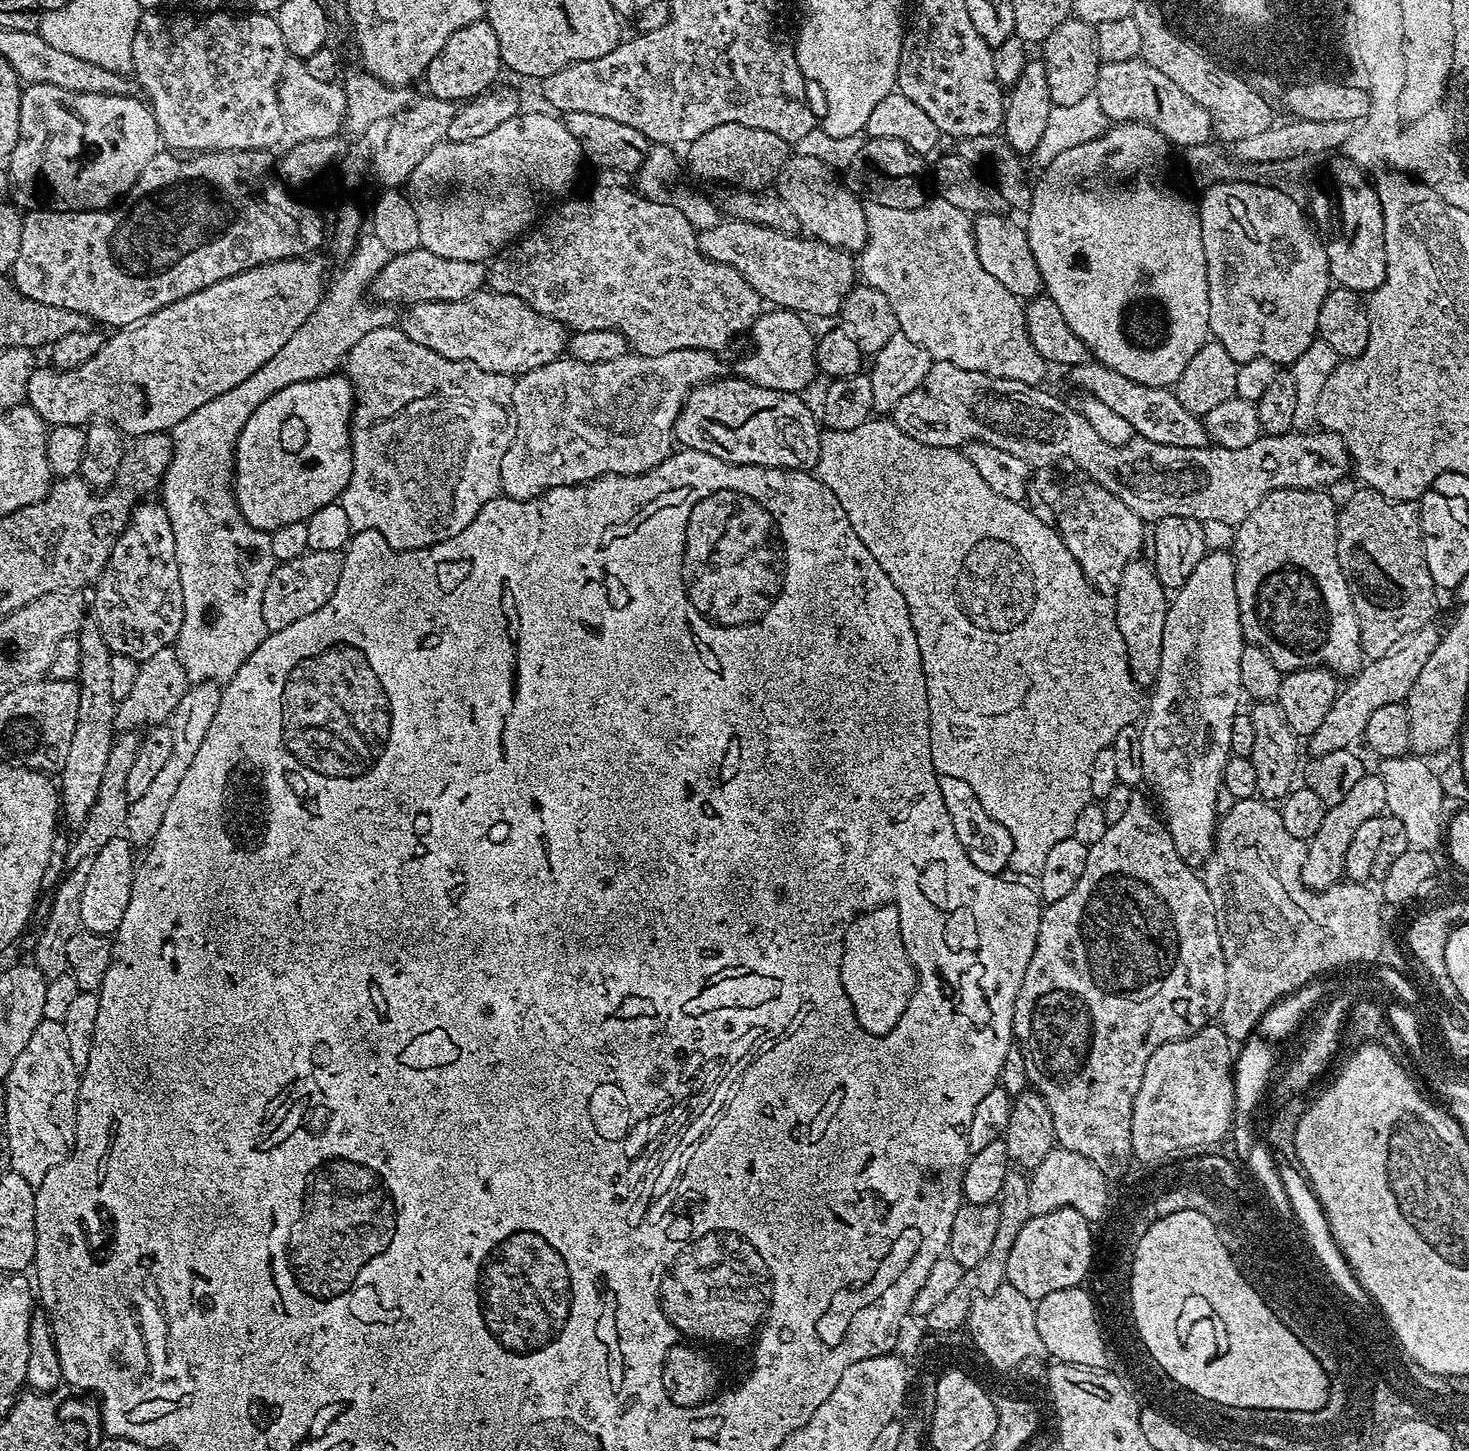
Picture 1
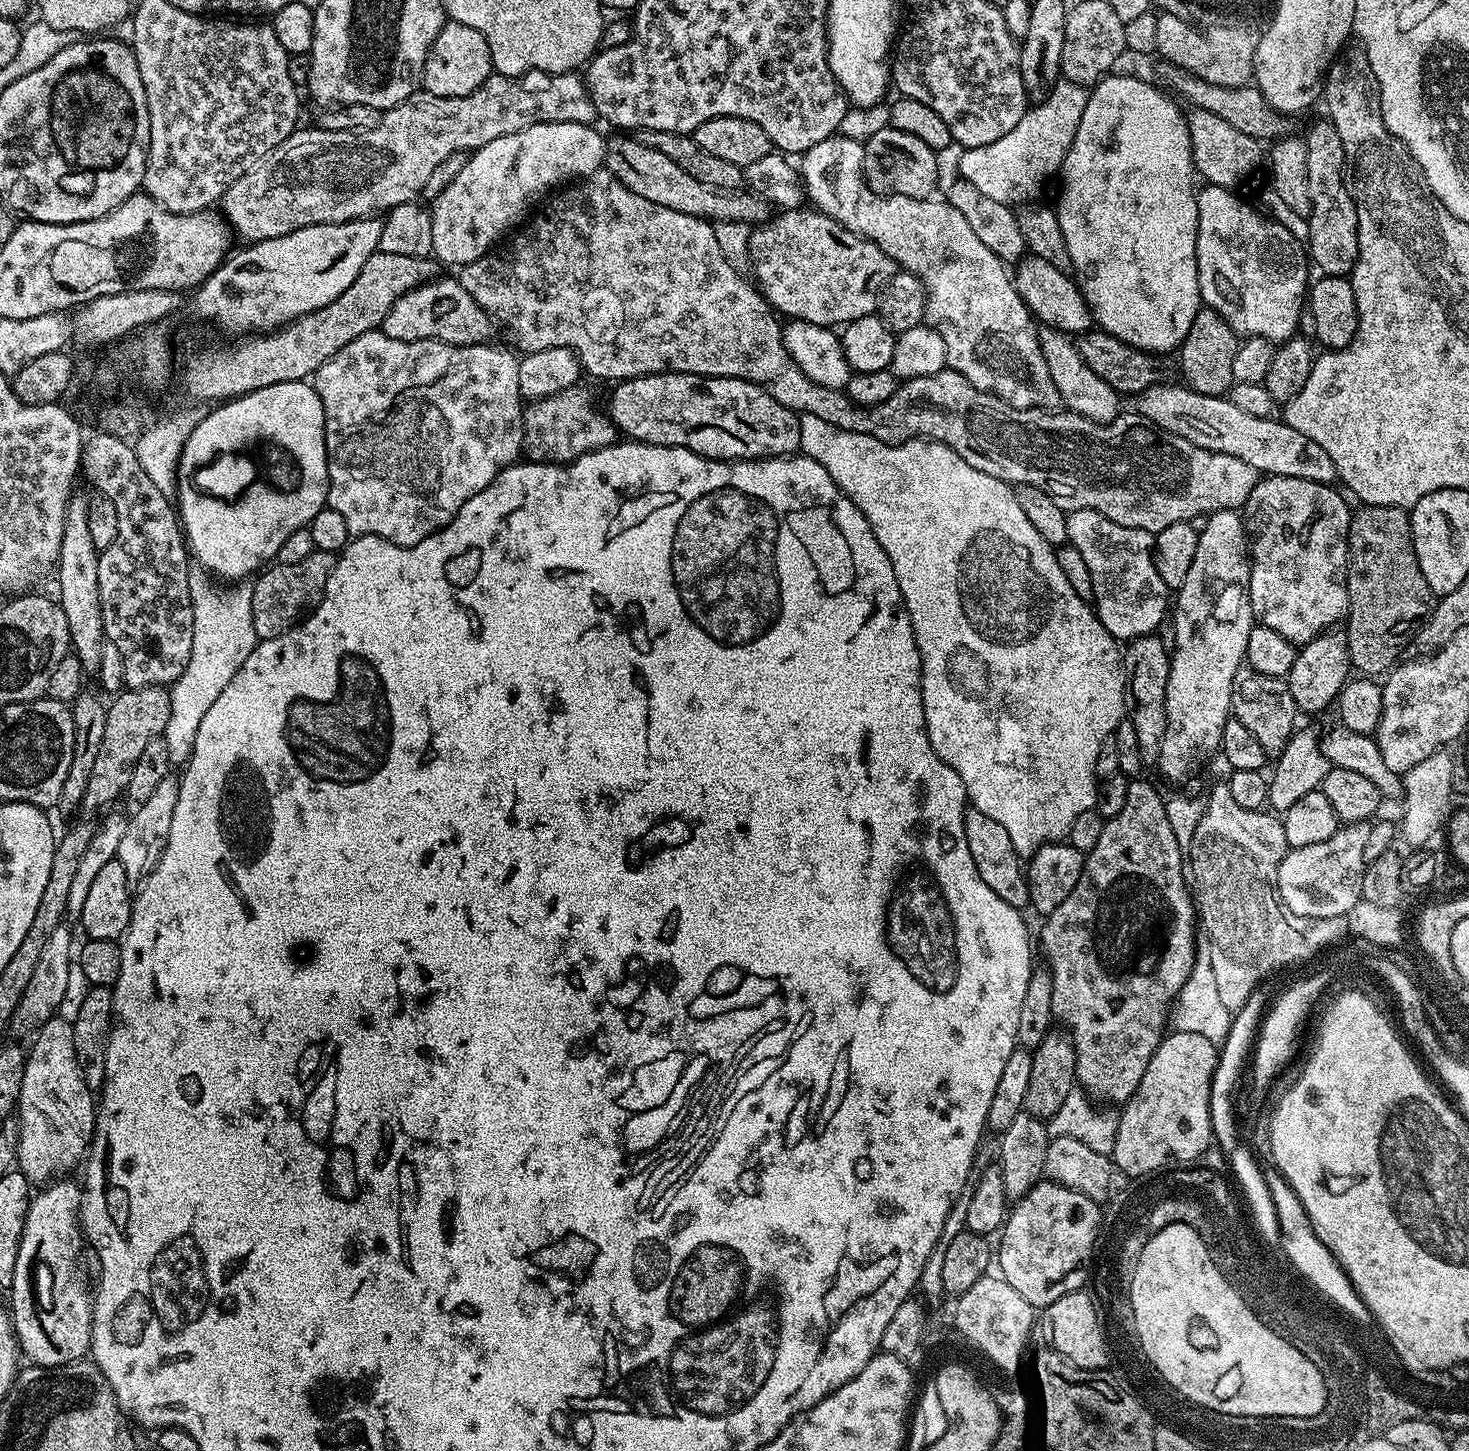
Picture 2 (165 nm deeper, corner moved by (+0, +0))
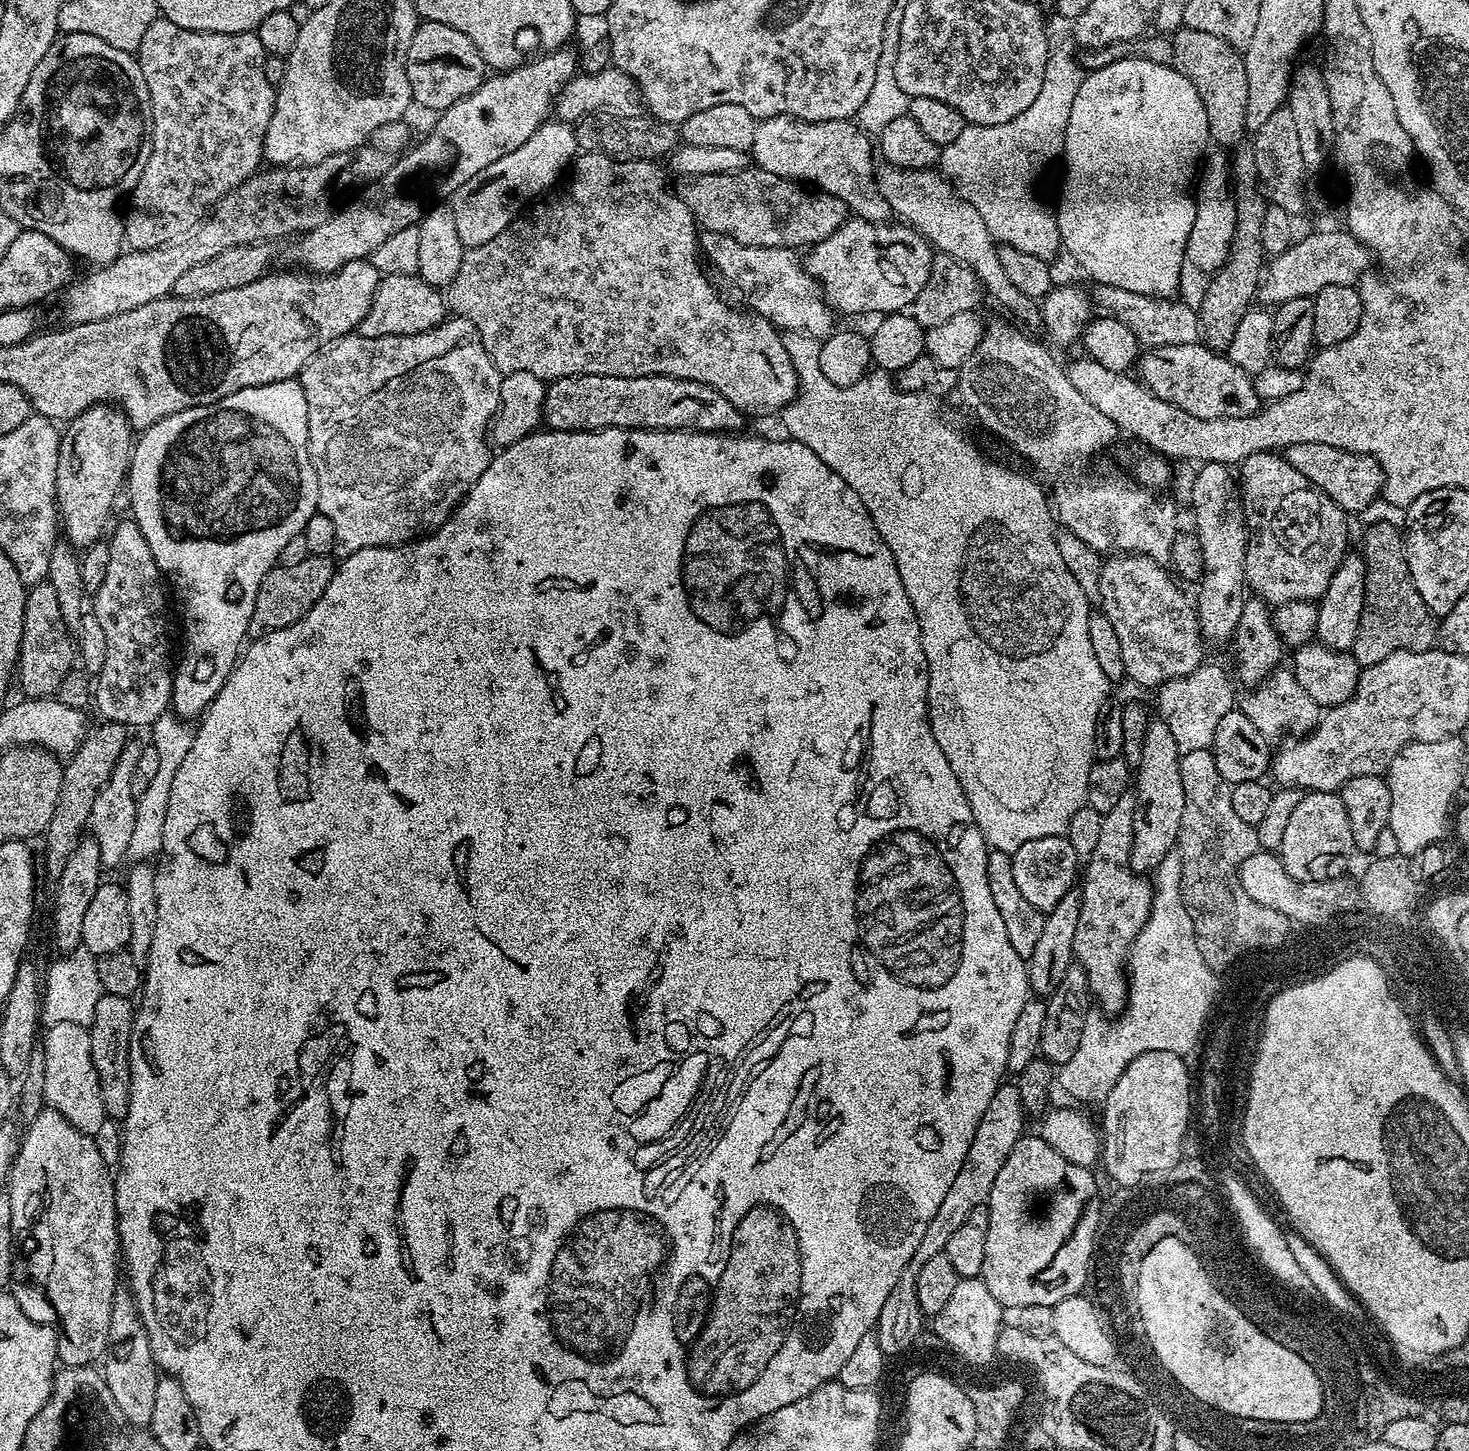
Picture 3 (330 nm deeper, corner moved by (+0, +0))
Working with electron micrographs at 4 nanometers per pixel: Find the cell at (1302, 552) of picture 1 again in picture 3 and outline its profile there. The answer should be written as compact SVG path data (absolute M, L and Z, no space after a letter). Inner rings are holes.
M1275 451L1250 454L1238 465L1238 487L1240 501L1244 504L1244 522L1248 526L1248 549L1244 559L1244 579L1257 597L1269 606L1298 602L1299 600L1319 601L1330 586L1338 562L1349 551L1349 517L1322 490L1318 490L1290 466L1283 455Z

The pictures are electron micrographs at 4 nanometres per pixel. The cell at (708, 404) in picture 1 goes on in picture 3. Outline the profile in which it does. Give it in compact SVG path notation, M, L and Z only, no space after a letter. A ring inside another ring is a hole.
M567 376L551 381L544 390L543 423L558 432L597 432L603 428L647 428L649 430L691 430L694 432L718 432L732 434L746 423L744 413L718 390L702 382L670 378L669 376Z

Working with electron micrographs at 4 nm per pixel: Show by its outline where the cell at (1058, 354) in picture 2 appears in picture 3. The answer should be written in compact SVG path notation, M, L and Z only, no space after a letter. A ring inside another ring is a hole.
M901 168L889 171L886 195L893 213L908 227L919 232L936 252L945 252L953 261L970 269L980 281L983 291L988 292L1004 308L1028 316L1032 312L1033 297L1022 294L1014 282L1010 282L1002 262L998 262L1000 248L993 240L982 214L962 198L960 191L951 184L943 172L936 168Z

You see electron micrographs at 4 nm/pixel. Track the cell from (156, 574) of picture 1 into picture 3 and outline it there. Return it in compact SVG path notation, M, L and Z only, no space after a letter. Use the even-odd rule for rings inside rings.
M125 518L116 529L113 527L112 540L108 544L110 550L110 566L106 569L106 582L102 582L102 586L94 594L93 602L91 601L91 611L96 613L98 622L102 625L102 631L106 634L106 666L102 666L99 676L94 680L94 708L101 712L103 719L108 722L123 724L129 729L135 728L147 729L155 720L169 711L172 702L172 678L174 675L174 652L172 656L172 640L168 637L168 596L164 593L166 589L166 580L160 571L158 562L154 560L154 554L150 552L150 542L146 542L146 538L142 534L142 530L136 521L131 518Z

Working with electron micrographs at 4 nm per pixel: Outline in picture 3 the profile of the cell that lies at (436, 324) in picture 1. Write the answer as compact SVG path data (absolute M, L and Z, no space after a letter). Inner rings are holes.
M390 273L381 275L380 285L374 294L374 302L370 302L370 314L362 318L358 332L366 338L382 338L383 336L405 336L406 334L422 334L436 328L446 319L446 296L441 289L423 280L413 273Z

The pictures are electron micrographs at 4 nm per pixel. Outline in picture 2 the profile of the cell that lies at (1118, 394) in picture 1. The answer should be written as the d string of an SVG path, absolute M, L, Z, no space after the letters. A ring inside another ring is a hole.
M1172 383L1155 384L1139 393L1134 400L1135 411L1162 430L1178 438L1186 438L1196 448L1230 454L1230 458L1242 458L1246 466L1254 466L1257 474L1306 478L1306 482L1319 484L1332 484L1337 479L1330 454L1326 454L1318 442L1284 423L1283 419L1272 416L1254 418L1254 414L1238 410L1238 406L1224 396L1198 394L1183 383Z

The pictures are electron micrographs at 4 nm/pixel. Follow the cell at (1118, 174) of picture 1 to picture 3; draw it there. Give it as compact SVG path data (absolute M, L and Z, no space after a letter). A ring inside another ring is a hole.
M1130 56L1125 60L1115 61L1112 65L1102 66L1089 71L1084 77L1082 86L1078 86L1078 95L1074 98L1074 107L1070 110L1070 122L1066 126L1062 165L1064 164L1064 181L1060 184L1060 201L1054 204L1060 243L1063 251L1069 252L1097 284L1122 286L1122 290L1134 290L1134 294L1172 298L1177 295L1176 287L1180 284L1180 271L1186 268L1185 252L1187 238L1194 226L1196 198L1194 181L1205 155L1204 147L1210 144L1206 110L1202 106L1202 98L1198 98L1198 90L1194 90L1194 82L1186 78L1179 68L1172 64L1159 64L1147 61L1144 57Z

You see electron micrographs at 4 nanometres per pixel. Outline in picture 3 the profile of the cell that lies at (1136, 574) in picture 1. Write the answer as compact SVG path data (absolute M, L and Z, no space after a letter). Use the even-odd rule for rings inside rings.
M1161 718L1149 719L1142 742L1142 758L1134 766L1134 842L1132 867L1138 874L1155 873L1168 852L1177 847L1176 839L1182 826L1182 810L1186 810L1186 794L1182 790L1181 752Z

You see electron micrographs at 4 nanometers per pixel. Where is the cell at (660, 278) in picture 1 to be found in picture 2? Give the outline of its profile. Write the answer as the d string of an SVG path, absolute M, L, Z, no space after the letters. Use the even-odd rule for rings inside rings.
M607 170L583 177L579 182L560 191L557 191L547 201L548 205L545 203L519 229L520 233L517 231L507 241L508 245L505 243L489 252L488 255L463 265L458 273L460 285L470 294L470 298L474 298L474 302L478 302L478 306L482 306L482 310L488 312L499 327L501 324L502 327L508 328L509 334L512 335L513 342L511 341L511 343L521 353L527 354L547 348L568 348L580 359L581 369L587 375L589 372L590 375L597 376L600 380L612 380L611 382L633 380L635 376L653 376L659 372L685 372L695 376L729 376L739 380L749 380L767 390L774 399L782 402L782 406L786 406L791 412L817 416L822 418L822 422L830 422L830 426L838 426L842 430L870 434L883 444L905 444L908 440L933 440L939 444L945 444L950 446L950 450L954 450L954 454L958 454L958 458L966 458L966 462L970 462L970 466L974 466L974 470L982 470L982 474L990 474L1013 486L1021 484L1038 486L1038 490L1048 492L1051 496L1056 497L1061 505L1067 506L1069 509L1098 510L1098 514L1106 514L1106 518L1110 518L1110 522L1118 522L1118 526L1130 526L1153 534L1166 530L1166 526L1174 526L1174 522L1183 520L1192 522L1197 519L1195 516L1203 517L1205 514L1221 512L1227 508L1236 510L1241 507L1239 504L1242 506L1248 504L1248 499L1258 479L1254 466L1246 466L1246 462L1242 462L1242 458L1230 458L1230 454L1196 448L1186 438L1178 438L1174 434L1162 430L1157 424L1152 424L1135 410L1125 411L1123 414L1115 416L1108 424L1096 424L1093 420L1077 416L1076 413L1067 410L1015 408L1002 402L1002 398L998 398L994 394L978 390L970 382L966 382L966 378L962 378L962 374L958 374L947 366L938 374L926 374L922 378L903 381L896 387L894 394L890 394L890 398L886 398L886 402L878 402L878 406L860 408L857 404L853 404L847 391L818 386L818 382L814 382L810 378L806 378L806 374L802 374L802 370L798 368L798 362L794 362L794 358L790 358L790 354L786 350L782 324L777 313L765 300L760 288L751 279L743 280L740 277L743 275L724 257L722 246L718 246L716 229L707 219L667 209L666 206L650 202L649 199L638 198L638 194L634 194L634 190L622 186L619 178Z

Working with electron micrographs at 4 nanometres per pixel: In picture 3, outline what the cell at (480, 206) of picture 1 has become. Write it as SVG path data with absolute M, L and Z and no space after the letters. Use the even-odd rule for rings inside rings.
M545 122L540 125L538 130L534 130L534 134L530 138L526 138L526 142L522 142L522 146L518 146L518 150L510 150L506 154L502 154L502 158L498 158L498 162L490 162L490 166L486 166L486 170L482 170L474 178L470 178L470 182L466 182L457 192L452 193L450 207L454 214L454 222L458 225L458 238L462 238L465 249L482 246L486 242L498 238L498 234L502 234L502 230L506 230L513 220L521 215L525 205L535 201L537 197L547 193L553 187L551 184L559 178L560 171L564 167L565 171L575 161L577 155L576 133L573 125L568 122Z

